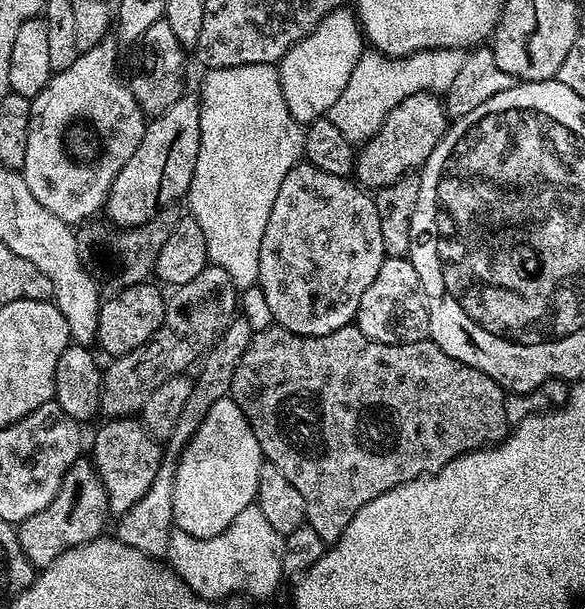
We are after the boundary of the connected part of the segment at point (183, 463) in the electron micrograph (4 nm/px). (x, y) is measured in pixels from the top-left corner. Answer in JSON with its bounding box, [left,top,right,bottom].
[174,398,264,538]

